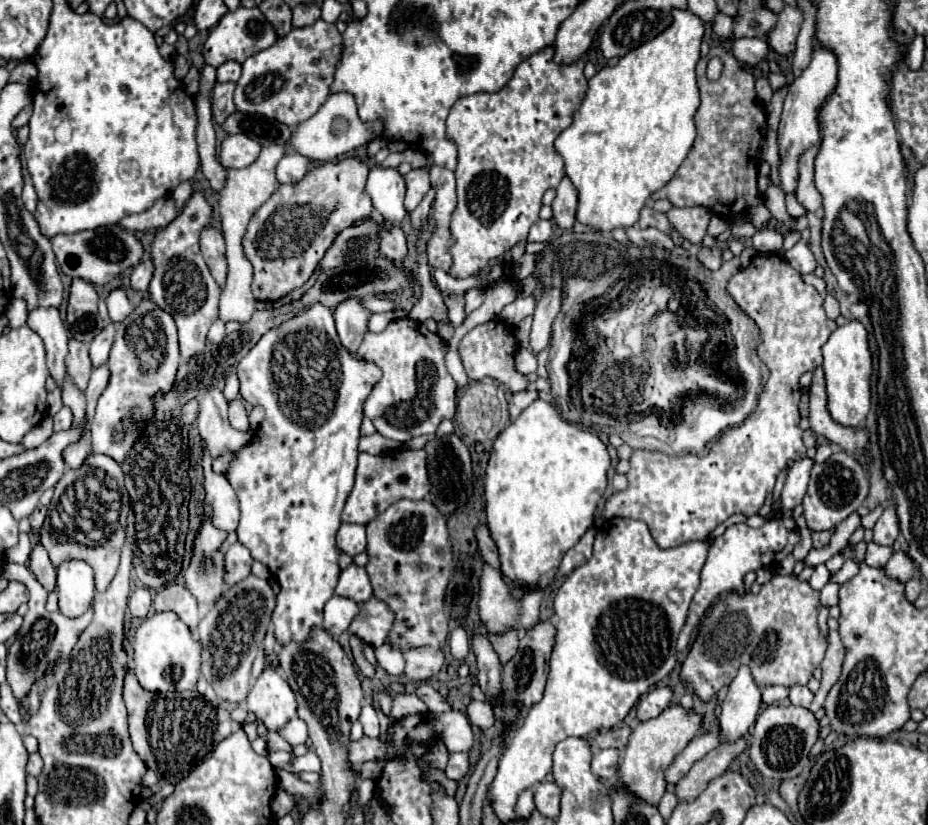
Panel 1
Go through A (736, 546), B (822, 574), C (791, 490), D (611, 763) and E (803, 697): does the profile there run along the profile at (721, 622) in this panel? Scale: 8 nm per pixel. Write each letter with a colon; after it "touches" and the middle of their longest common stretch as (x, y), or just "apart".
A: touches (717, 599)
B: touches (812, 586)
C: apart
D: apart
E: touches (797, 685)

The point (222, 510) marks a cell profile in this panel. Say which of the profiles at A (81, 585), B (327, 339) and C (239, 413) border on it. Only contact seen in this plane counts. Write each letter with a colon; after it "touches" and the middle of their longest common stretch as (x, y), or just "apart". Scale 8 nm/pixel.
A: apart
B: touches (236, 497)
C: apart

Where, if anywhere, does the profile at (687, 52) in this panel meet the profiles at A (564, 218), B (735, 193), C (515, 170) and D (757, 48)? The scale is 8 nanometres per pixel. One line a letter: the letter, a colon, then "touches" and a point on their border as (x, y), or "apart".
A: touches (577, 196)
B: touches (695, 130)
C: touches (567, 127)
D: apart

